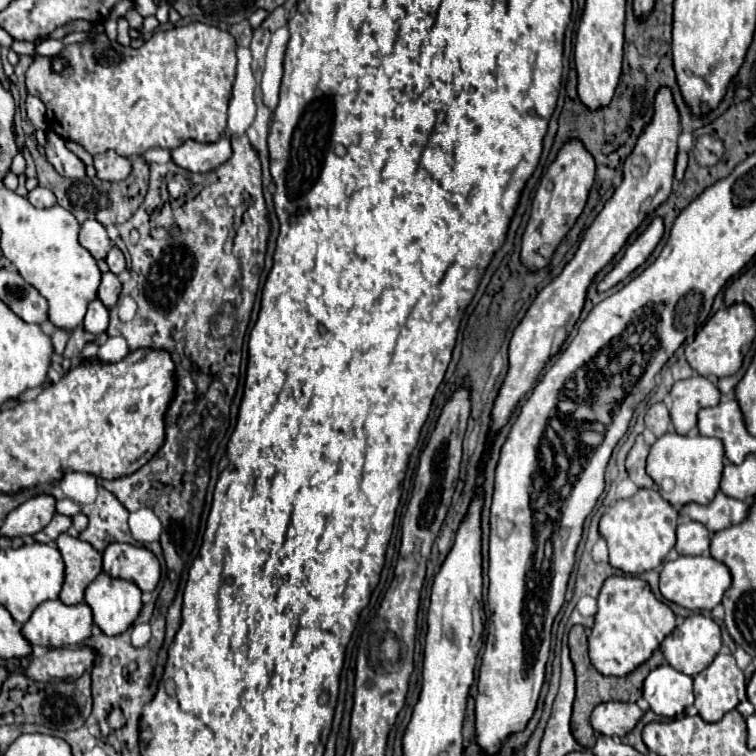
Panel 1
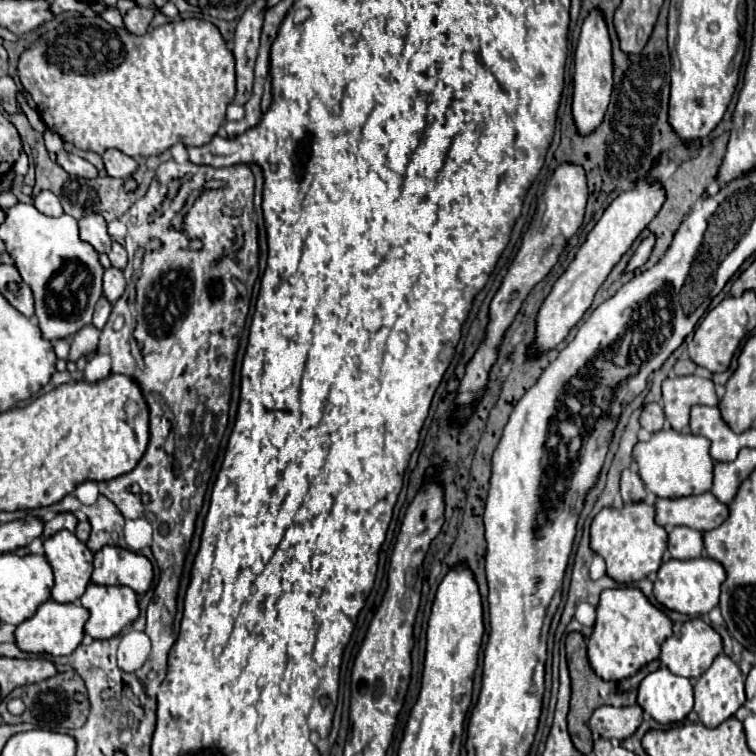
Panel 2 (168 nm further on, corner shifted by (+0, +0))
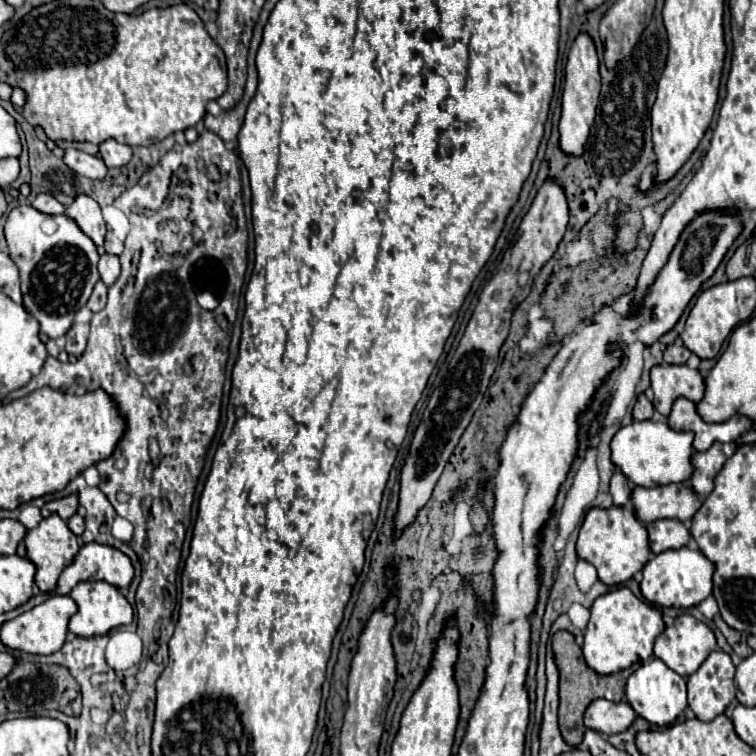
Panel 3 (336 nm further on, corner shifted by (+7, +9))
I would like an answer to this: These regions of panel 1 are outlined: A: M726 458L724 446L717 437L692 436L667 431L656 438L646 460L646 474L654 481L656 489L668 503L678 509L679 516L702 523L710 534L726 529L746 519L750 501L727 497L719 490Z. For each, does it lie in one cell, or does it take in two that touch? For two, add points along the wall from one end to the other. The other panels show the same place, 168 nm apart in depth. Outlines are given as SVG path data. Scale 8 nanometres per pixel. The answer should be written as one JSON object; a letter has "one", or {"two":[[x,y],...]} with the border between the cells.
{"A":{"two":[[719,490],[705,504],[693,501],[687,502],[678,509]]}}

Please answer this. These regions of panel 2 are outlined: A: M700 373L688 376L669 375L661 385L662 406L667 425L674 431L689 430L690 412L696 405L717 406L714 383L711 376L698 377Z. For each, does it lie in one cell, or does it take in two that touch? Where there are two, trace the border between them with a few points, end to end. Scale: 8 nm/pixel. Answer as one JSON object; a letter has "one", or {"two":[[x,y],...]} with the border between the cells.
{"A":"one"}

